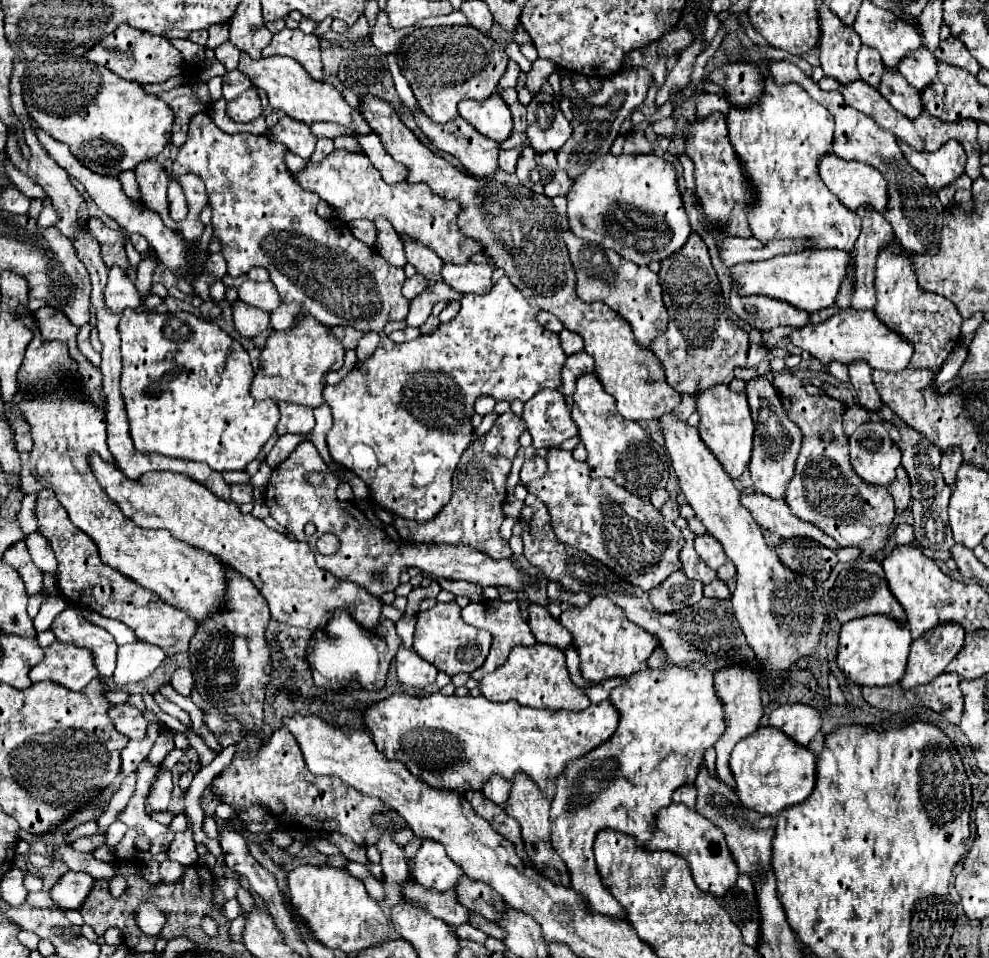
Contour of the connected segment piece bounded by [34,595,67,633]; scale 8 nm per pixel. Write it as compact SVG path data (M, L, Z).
M60 595L49 596L42 600L38 615L34 619L34 628L37 633L48 630L56 615L66 609L67 604Z

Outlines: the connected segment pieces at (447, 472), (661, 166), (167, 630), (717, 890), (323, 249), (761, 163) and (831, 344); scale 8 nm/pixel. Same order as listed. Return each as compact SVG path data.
M504 276L500 278L490 294L484 294L484 296L478 296L478 294L466 294L462 300L460 300L460 312L456 314L456 318L452 318L450 322L446 324L440 324L436 332L432 334L422 334L418 336L416 340L412 342L404 342L404 344L394 344L390 342L388 338L382 338L376 352L364 360L364 362L358 362L346 376L340 384L336 386L326 386L324 388L324 400L326 404L332 408L332 416L334 416L334 426L332 430L328 432L328 448L330 448L330 456L336 464L348 468L350 472L354 472L356 476L360 476L372 490L372 500L390 510L392 514L396 516L404 516L404 518L410 518L410 520L418 520L418 522L426 522L430 518L434 518L434 514L438 514L438 510L448 504L450 496L452 496L452 474L460 462L460 456L462 452L470 446L472 442L472 414L474 414L474 400L482 394L488 394L496 400L516 400L520 398L522 402L530 400L538 390L544 390L544 388L552 388L552 390L558 390L562 386L562 380L560 380L560 370L562 370L562 364L566 360L566 354L560 346L560 336L546 330L538 320L540 308L538 306L530 306L524 296L514 288L514 284Z
M606 154L602 156L602 164L590 164L574 180L574 186L566 198L568 198L570 230L578 238L612 248L622 258L632 260L640 266L646 266L650 262L660 262L662 258L682 248L692 230L684 210L682 194L678 190L676 168L672 166L672 162L668 162L664 156L658 154L634 154L634 156Z
M42 490L36 496L36 522L38 532L46 536L50 542L58 564L58 588L60 592L76 606L84 606L90 610L96 610L98 614L106 618L114 618L130 626L138 640L156 644L163 649L167 656L174 656L179 652L188 652L190 640L196 634L196 624L190 620L182 610L170 608L164 604L154 592L134 584L134 580L126 578L114 568L108 568L102 564L98 556L96 544L90 540L88 534L84 534L80 528L76 528L66 508L60 504L60 500L50 490Z
M670 804L670 808L664 808L662 812L658 812L656 824L658 828L654 830L654 836L646 842L646 848L670 850L674 854L680 854L690 864L692 876L698 888L702 888L704 892L710 892L714 898L724 898L726 892L736 884L740 874L738 864L730 848L726 846L724 832L716 824L700 816L696 810L686 808L684 804Z
M198 114L190 120L188 140L178 150L172 176L196 174L206 184L208 204L212 206L214 238L222 246L228 274L242 276L252 266L262 266L270 272L270 280L280 294L280 306L270 312L270 326L276 332L288 332L306 314L328 328L352 326L360 332L382 332L388 322L404 320L410 308L410 300L402 296L402 284L406 280L404 268L388 264L374 248L356 240L344 220L320 218L316 214L320 198L294 180L284 162L286 152L284 144L268 140L264 134L226 134L214 126L208 114Z
M764 74L762 82L764 90L756 104L748 108L730 104L728 112L730 142L734 144L738 158L744 162L750 182L756 184L756 204L754 210L748 212L752 234L762 242L778 238L810 238L812 248L840 248L854 252L854 242L860 234L860 220L854 216L854 212L842 206L842 202L826 188L826 184L818 176L818 158L830 152L834 118L826 108L814 102L802 86L776 84L770 74Z
M846 308L842 312L836 312L826 322L820 322L816 326L808 324L804 328L794 330L790 334L790 340L794 346L810 352L814 358L818 358L824 364L830 364L832 360L838 360L842 364L850 364L852 360L866 360L872 368L886 372L902 372L904 368L908 368L914 354L914 344L898 336L898 332L886 328L886 324L878 318L874 310Z

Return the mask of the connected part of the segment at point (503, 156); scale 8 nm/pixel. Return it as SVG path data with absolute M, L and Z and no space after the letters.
M528 140L524 142L524 144L520 144L520 146L516 146L516 148L510 148L510 150L502 150L500 152L500 170L504 170L504 172L508 172L508 174L512 174L514 170L516 170L516 162L518 162L518 158L520 158L520 154L522 154L522 148L524 146L528 146Z

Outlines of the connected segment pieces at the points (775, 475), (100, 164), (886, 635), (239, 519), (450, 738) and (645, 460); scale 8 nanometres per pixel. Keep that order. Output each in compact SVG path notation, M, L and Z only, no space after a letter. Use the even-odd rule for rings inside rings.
M760 376L760 378L748 380L746 396L748 396L752 418L756 424L754 448L752 448L752 460L750 460L750 474L754 480L754 490L768 494L772 498L784 498L786 484L790 482L790 476L794 474L794 462L800 452L802 432L786 416L786 410L778 398L778 392L774 390L774 386L768 378Z
M38 56L38 60L26 64L22 84L24 104L36 126L58 142L68 144L74 156L92 172L120 176L126 170L134 170L140 162L156 158L170 142L174 126L172 108L158 96L146 94L142 86L122 80L108 68L102 68L84 56Z
M874 614L850 620L840 630L838 666L858 686L890 686L904 674L906 660L910 654L912 636L906 624L890 620L890 616Z
M90 454L88 462L98 484L128 518L146 530L168 530L176 540L210 552L246 576L266 598L274 620L316 630L328 624L336 608L344 608L366 628L378 624L382 602L360 586L356 590L354 582L338 580L330 576L330 572L322 572L314 562L314 552L308 542L290 540L252 514L242 514L234 502L214 496L206 486L184 474L146 472L138 480L132 480L126 478L116 464L104 462L98 454Z
M440 692L430 694L426 698L414 698L408 694L394 694L384 702L368 706L364 712L366 726L374 738L376 748L386 758L396 758L406 764L406 768L420 780L426 780L432 788L454 790L464 796L466 788L482 790L482 786L490 780L492 774L498 774L506 780L512 780L518 772L530 776L540 790L546 790L548 780L556 780L566 772L570 760L578 760L586 756L596 746L604 744L614 736L614 730L620 722L620 712L614 708L610 700L600 704L590 704L582 712L570 710L532 710L520 706L516 700L508 702L490 702L484 696L442 696Z
M580 374L576 380L576 392L574 392L574 404L572 404L572 420L578 426L578 436L582 444L588 450L588 466L590 466L590 476L600 478L608 476L614 478L616 484L626 486L630 492L638 492L640 496L650 496L654 488L666 488L668 482L668 470L670 470L670 460L664 458L664 446L656 444L650 438L648 444L648 432L634 420L626 420L620 414L616 414L616 400L604 390L602 382L596 380L596 374Z

